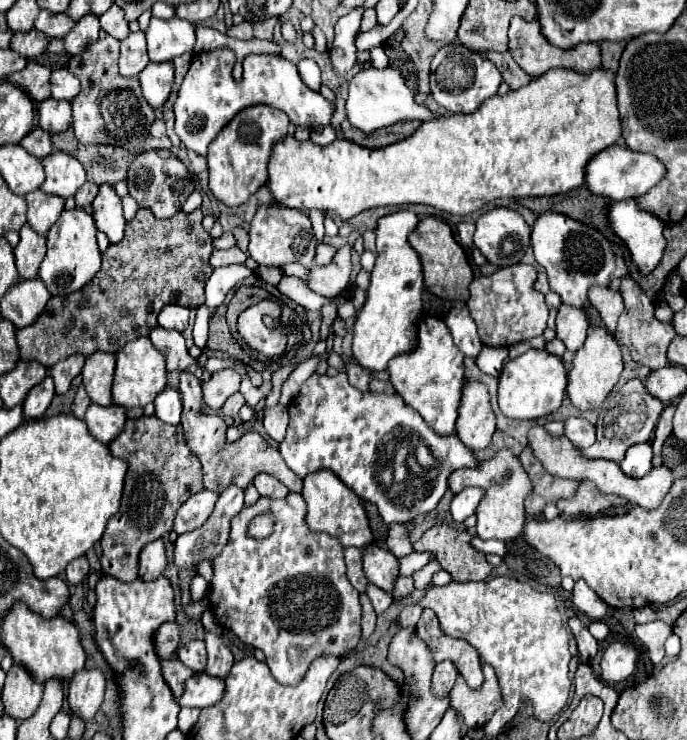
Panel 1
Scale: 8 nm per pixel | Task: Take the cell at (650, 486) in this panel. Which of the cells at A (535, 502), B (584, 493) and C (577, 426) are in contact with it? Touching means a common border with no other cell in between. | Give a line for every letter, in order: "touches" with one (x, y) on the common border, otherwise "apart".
A: touches (548, 470)
B: touches (602, 492)
C: touches (570, 441)

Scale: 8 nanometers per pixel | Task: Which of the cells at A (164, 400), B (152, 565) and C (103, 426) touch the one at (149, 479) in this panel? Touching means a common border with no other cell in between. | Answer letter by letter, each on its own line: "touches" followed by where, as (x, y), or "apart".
A: touches (166, 422)
B: touches (141, 550)
C: touches (119, 434)

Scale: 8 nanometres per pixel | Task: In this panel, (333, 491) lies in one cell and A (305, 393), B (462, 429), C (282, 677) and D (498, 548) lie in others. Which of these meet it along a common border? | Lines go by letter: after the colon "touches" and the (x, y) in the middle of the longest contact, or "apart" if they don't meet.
A: touches (339, 478)
B: apart
C: touches (315, 531)
D: apart

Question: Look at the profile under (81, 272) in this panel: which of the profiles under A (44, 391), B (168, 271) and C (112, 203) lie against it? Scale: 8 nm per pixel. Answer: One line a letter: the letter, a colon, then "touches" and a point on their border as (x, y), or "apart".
A: apart
B: touches (87, 283)
C: touches (94, 221)

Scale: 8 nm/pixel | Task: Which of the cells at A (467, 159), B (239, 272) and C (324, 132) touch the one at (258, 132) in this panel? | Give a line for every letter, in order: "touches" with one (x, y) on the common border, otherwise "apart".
A: touches (270, 156)
B: apart
C: apart

